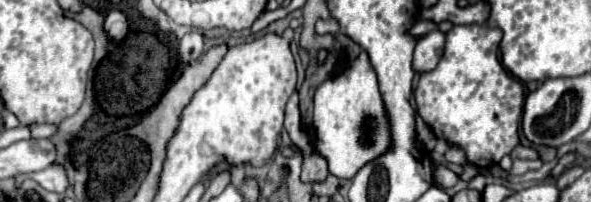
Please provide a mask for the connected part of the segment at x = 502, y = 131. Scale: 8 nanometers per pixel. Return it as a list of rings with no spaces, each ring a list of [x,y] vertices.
[[[455,25],[447,33],[445,53],[439,65],[431,73],[421,73],[419,85],[415,91],[417,113],[431,127],[437,139],[445,139],[451,145],[457,145],[465,151],[467,161],[475,167],[489,167],[501,161],[503,155],[509,155],[511,149],[519,143],[519,119],[523,113],[523,83],[507,73],[507,69],[497,59],[501,31],[489,29],[483,25]]]

